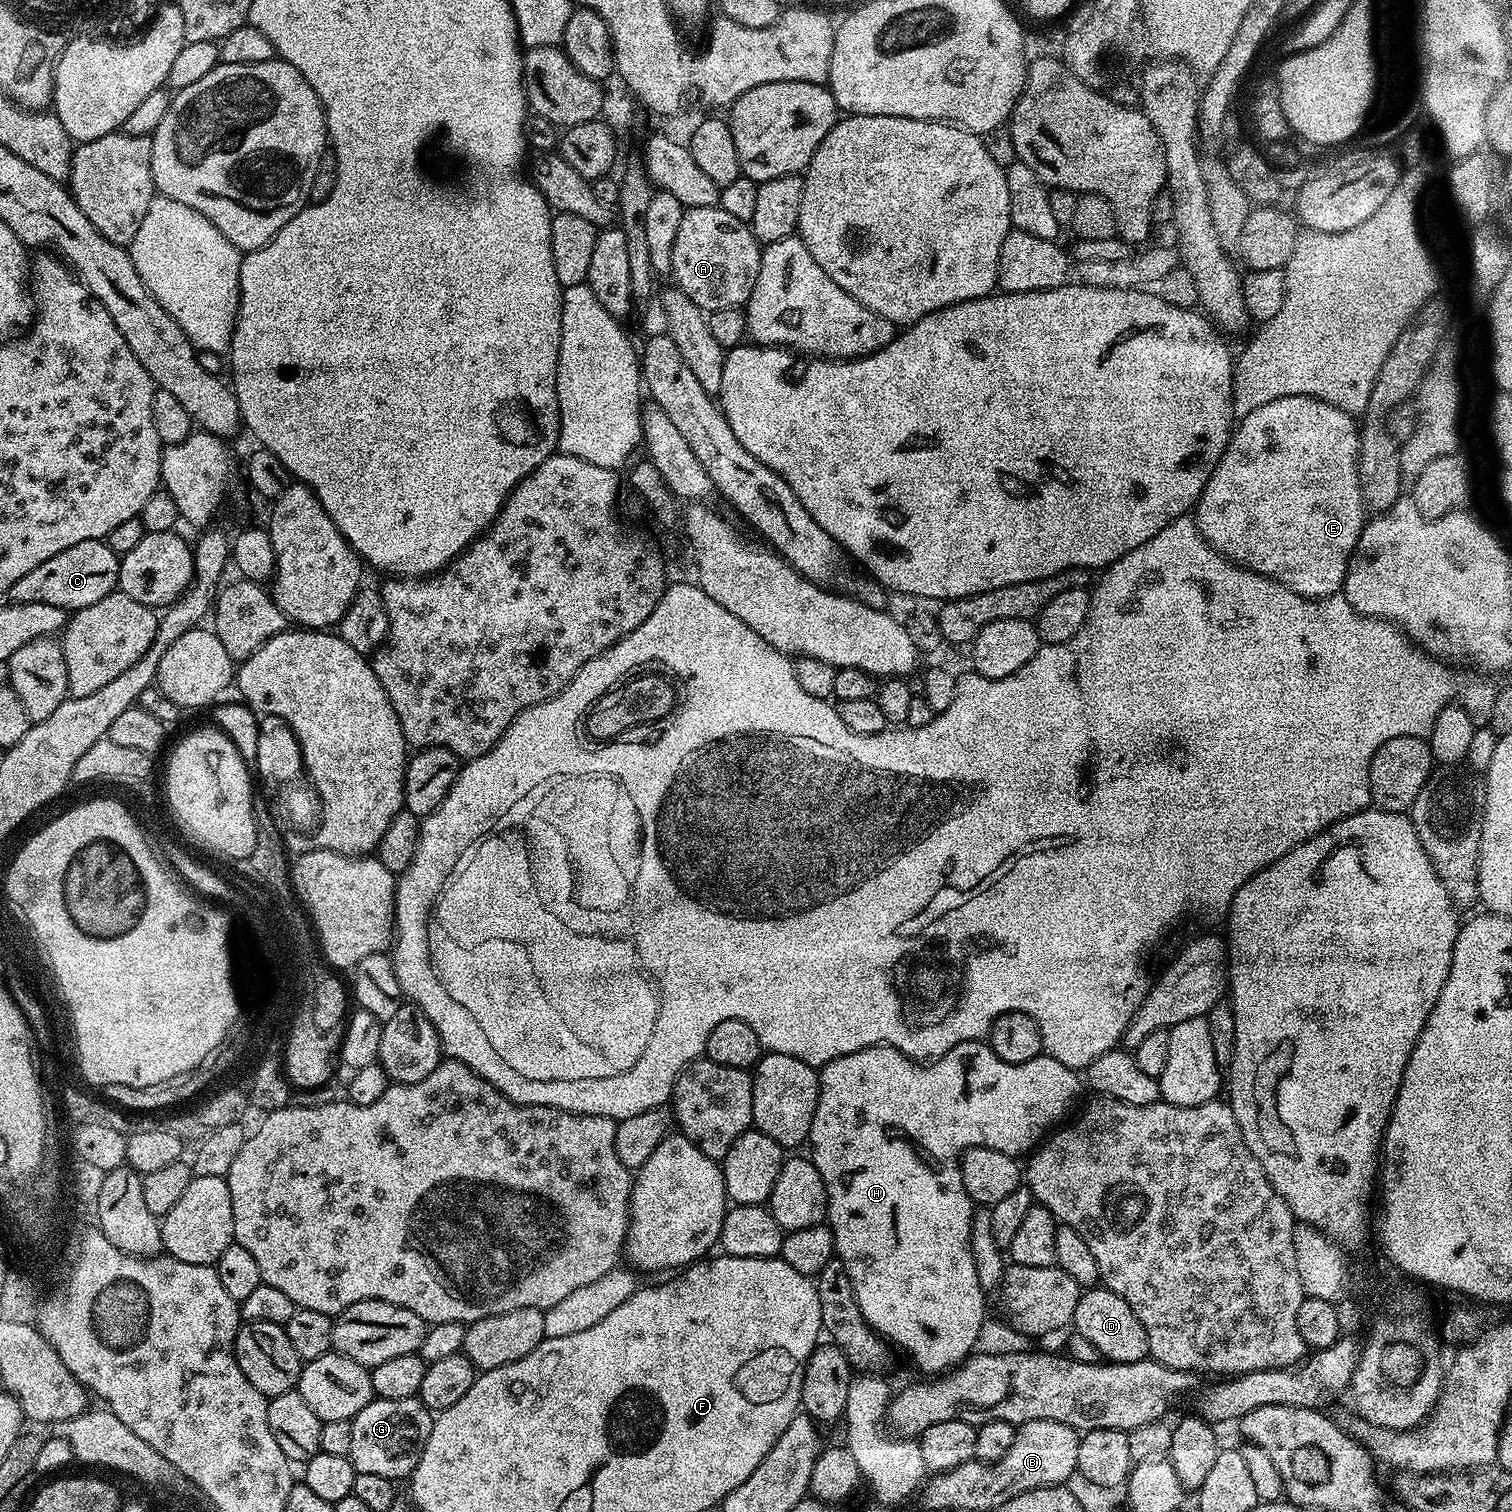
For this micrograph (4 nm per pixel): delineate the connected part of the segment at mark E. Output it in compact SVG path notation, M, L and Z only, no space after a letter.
M1287 396L1278 398L1274 402L1266 402L1262 406L1251 409L1244 421L1239 421L1233 431L1232 440L1227 450L1220 456L1212 470L1212 475L1204 484L1204 491L1200 494L1200 503L1194 509L1194 518L1200 526L1200 532L1208 539L1217 551L1223 553L1237 564L1260 572L1263 576L1270 576L1273 580L1284 584L1303 596L1319 598L1321 596L1335 596L1344 587L1344 579L1348 576L1348 569L1352 566L1352 557L1357 555L1360 547L1360 536L1364 533L1366 515L1364 516L1364 492L1360 489L1360 464L1362 468L1362 440L1360 442L1360 428L1356 425L1357 417L1329 400L1319 400L1317 396Z

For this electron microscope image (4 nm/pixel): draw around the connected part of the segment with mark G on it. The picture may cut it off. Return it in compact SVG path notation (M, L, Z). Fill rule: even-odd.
M417 1397L381 1400L373 1398L357 1416L353 1416L350 1459L357 1472L379 1474L397 1482L411 1477L418 1458L430 1438L433 1413Z

